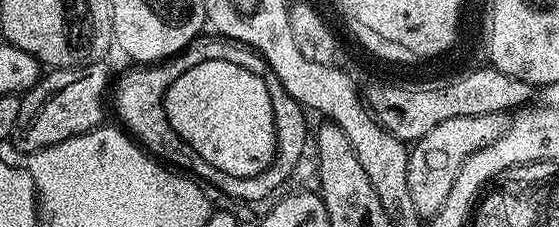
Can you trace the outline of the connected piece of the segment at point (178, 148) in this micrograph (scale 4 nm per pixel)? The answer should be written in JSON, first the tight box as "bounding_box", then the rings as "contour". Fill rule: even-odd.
{"bounding_box":[115,36,310,204],"contour":[[[220,36],[211,37],[205,42],[193,40],[179,54],[173,54],[167,60],[153,62],[147,68],[132,68],[136,70],[126,71],[117,82],[115,79],[116,114],[124,121],[122,123],[123,129],[149,155],[155,156],[161,163],[171,164],[173,167],[179,168],[197,179],[209,181],[211,185],[219,188],[221,195],[229,194],[230,197],[237,198],[241,204],[247,204],[275,195],[276,189],[287,183],[288,177],[294,169],[294,164],[301,158],[306,138],[310,135],[309,115],[304,107],[298,104],[298,100],[294,100],[294,96],[290,96],[290,92],[286,92],[286,88],[282,88],[282,80],[278,80],[278,76],[269,73],[266,81],[270,100],[276,104],[272,108],[276,117],[276,159],[268,165],[268,169],[252,178],[230,176],[226,172],[214,168],[214,164],[206,164],[206,160],[202,160],[202,156],[194,153],[186,144],[186,140],[182,140],[182,136],[178,136],[174,132],[174,128],[170,128],[170,124],[164,119],[164,96],[170,88],[170,84],[174,84],[174,80],[178,80],[178,76],[182,76],[182,72],[194,68],[194,64],[202,64],[206,60],[214,60],[215,58],[244,60],[244,57],[250,54],[249,47],[241,43],[225,40]],[[280,102],[284,102],[284,106],[280,106]]]}

